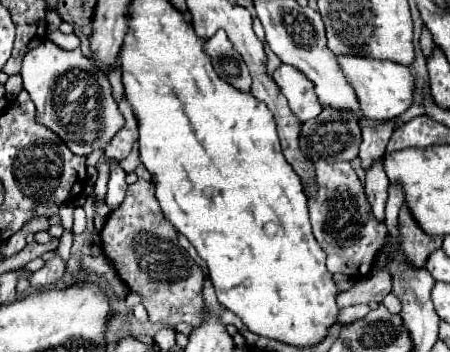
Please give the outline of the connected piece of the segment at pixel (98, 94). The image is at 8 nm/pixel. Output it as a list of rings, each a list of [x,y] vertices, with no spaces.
[[[43,41],[23,57],[21,77],[23,77],[23,89],[31,95],[31,101],[37,107],[37,121],[55,131],[75,155],[89,155],[93,149],[107,145],[111,137],[123,127],[123,117],[111,95],[107,75],[91,59],[83,57],[81,49],[65,51],[51,41]]]

